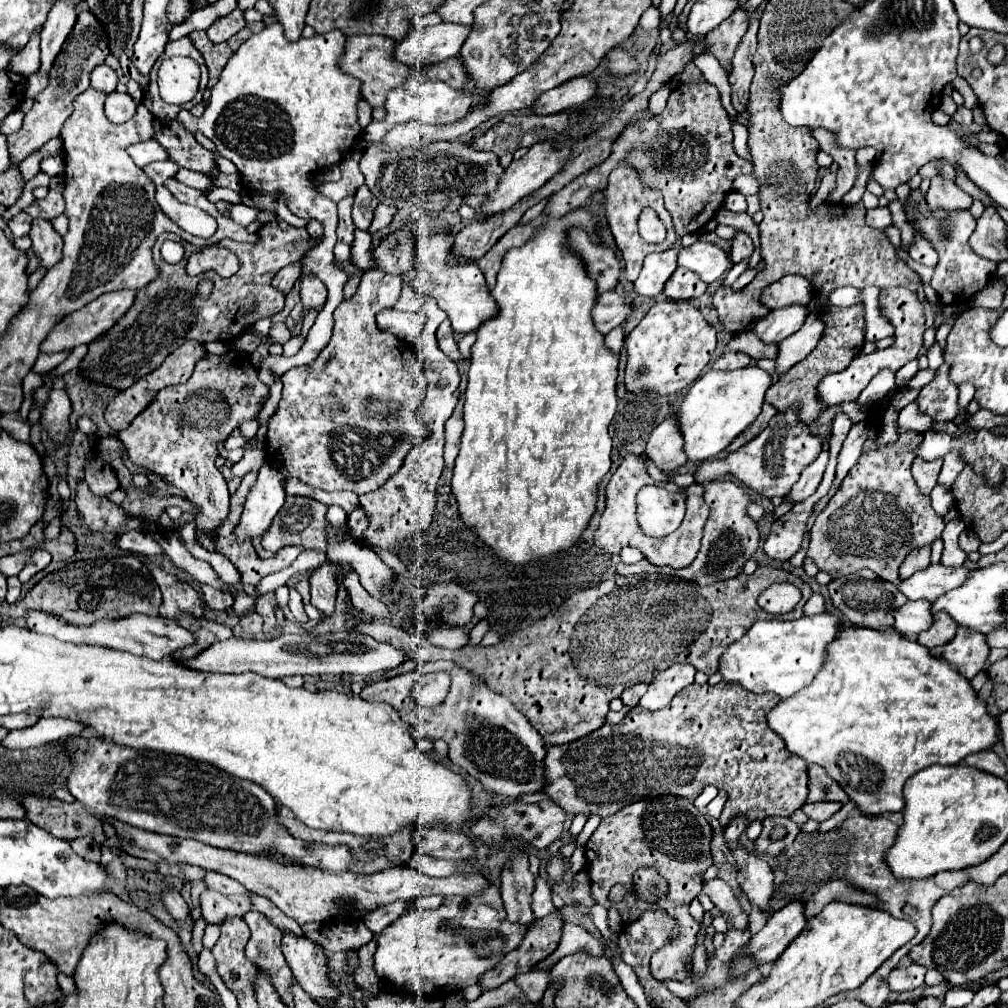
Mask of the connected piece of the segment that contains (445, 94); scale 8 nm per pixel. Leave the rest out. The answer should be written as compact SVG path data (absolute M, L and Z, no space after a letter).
M417 73L417 75L411 75L403 87L393 89L387 95L387 103L385 103L387 117L382 121L373 121L368 124L363 130L363 136L367 142L379 142L385 137L385 133L391 131L395 125L409 123L411 119L417 119L417 121L429 123L429 125L453 125L467 115L469 107L471 107L469 87L457 91L457 89L447 87L441 81L429 81L421 73Z

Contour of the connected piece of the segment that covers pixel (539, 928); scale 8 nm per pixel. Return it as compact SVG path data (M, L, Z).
M555 909L553 913L549 913L543 919L535 919L527 929L521 947L511 951L509 955L505 955L505 959L497 965L497 969L487 971L479 979L479 983L485 985L485 989L493 989L493 987L499 987L501 983L509 981L517 973L531 971L531 967L537 961L545 959L547 955L551 955L555 951L555 947L559 945L559 939L561 939L563 925L565 925L565 921L563 921L563 915L559 909Z

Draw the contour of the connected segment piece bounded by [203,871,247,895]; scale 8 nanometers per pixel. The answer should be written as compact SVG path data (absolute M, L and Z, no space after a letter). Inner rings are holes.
M205 871L205 879L203 883L209 887L209 889L215 889L215 891L221 891L221 893L247 893L245 887L241 887L241 883L237 883L235 879L227 877L227 875L221 875L217 871Z

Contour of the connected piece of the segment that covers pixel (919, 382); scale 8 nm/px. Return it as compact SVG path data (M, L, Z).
M932 369L919 370L909 381L905 381L905 387L903 389L907 389L907 391L911 391L911 389L921 389L925 383L929 383L929 379L933 379L936 371Z

